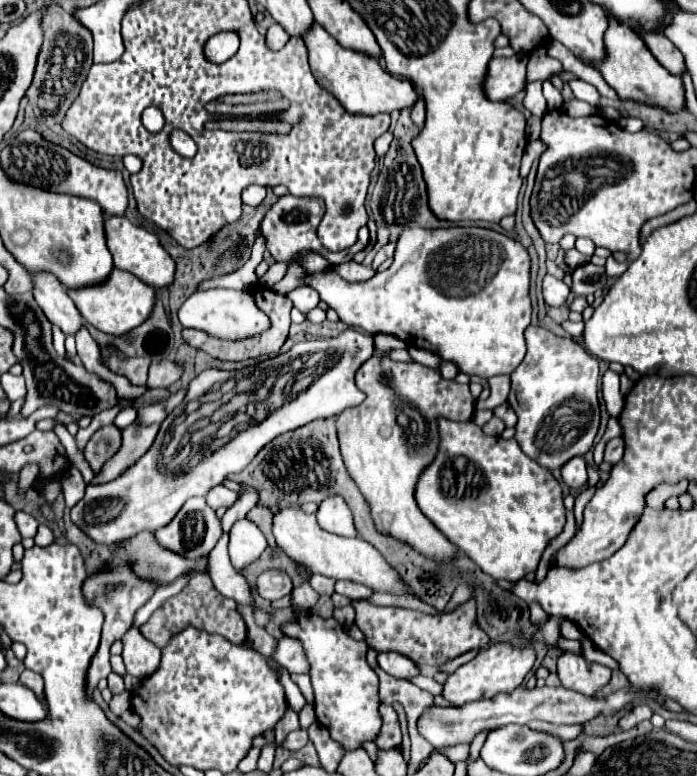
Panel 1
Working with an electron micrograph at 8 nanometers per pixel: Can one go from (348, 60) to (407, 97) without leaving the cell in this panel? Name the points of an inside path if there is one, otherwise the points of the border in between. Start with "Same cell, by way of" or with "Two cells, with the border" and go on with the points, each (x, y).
Same cell, by way of (371, 85)

